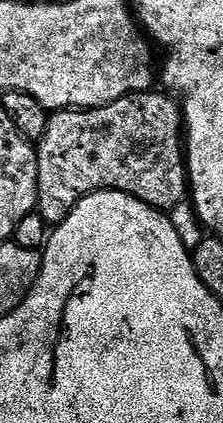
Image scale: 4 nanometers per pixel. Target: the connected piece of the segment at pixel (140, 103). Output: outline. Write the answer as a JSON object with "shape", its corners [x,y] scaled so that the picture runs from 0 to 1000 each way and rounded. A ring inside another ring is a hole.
{"shape":[[[646,215],[583,220],[444,258],[287,258],[215,274],[202,319],[166,338],[175,364],[175,482],[166,504],[215,534],[269,532],[363,470],[408,456],[511,447],[574,456],[717,499],[771,499],[843,463],[839,383],[830,378],[830,288],[812,258],[744,229],[753,222]]]}

